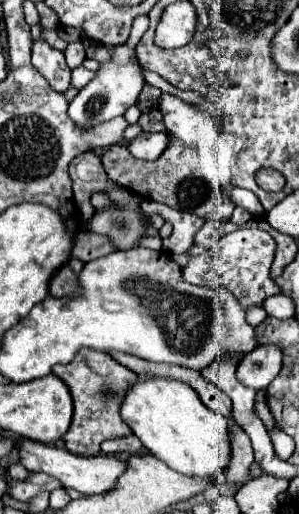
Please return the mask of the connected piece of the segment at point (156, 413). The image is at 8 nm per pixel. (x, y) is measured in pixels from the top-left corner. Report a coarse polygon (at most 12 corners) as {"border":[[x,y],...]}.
{"border":[[136,375],[120,415],[184,475],[224,483],[226,419],[190,385]]}

